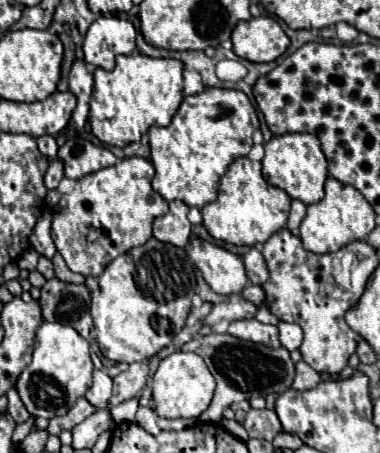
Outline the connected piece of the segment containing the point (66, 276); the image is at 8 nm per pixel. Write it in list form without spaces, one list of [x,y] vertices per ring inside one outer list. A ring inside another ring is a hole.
[[[55,253],[55,257],[53,257],[51,261],[53,261],[53,265],[55,265],[55,275],[57,275],[57,279],[67,281],[67,283],[83,283],[83,281],[85,281],[83,275],[73,273],[73,271],[65,265],[65,261],[63,261],[63,257],[61,257],[59,253]]]

